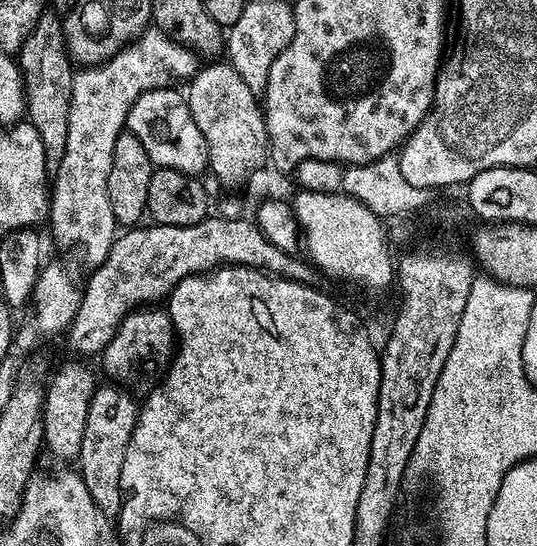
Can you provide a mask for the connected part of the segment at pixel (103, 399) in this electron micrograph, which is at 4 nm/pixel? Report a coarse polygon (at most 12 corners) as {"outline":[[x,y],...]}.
{"outline":[[98,385],[75,459],[102,519],[121,513],[138,403]]}

